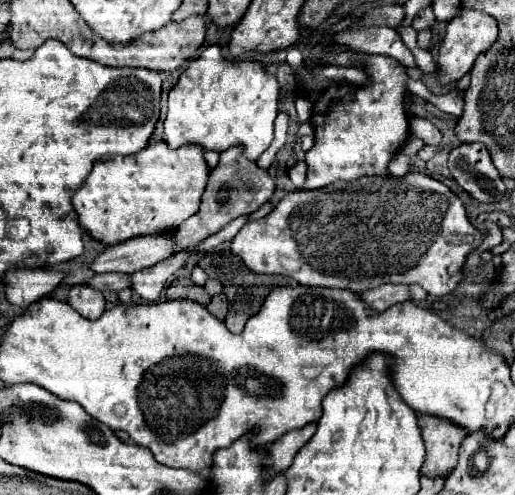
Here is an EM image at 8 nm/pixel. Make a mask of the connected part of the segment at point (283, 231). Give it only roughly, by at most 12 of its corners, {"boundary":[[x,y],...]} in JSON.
{"boundary":[[290,191],[230,251],[254,273],[366,291],[462,279],[482,241],[462,201]]}

